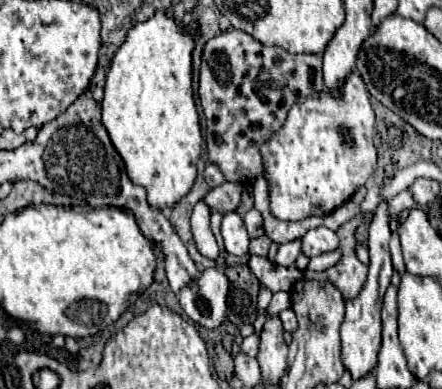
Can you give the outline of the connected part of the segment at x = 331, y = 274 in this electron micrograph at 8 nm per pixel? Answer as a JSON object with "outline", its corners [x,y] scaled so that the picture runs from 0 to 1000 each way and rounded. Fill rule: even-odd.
{"outline":[[[812,548],[760,594],[771,617],[771,668],[726,699],[690,697],[688,715],[749,725],[776,766],[803,766],[826,730],[826,679],[817,679],[803,653],[803,594],[819,566],[821,550]]]}

